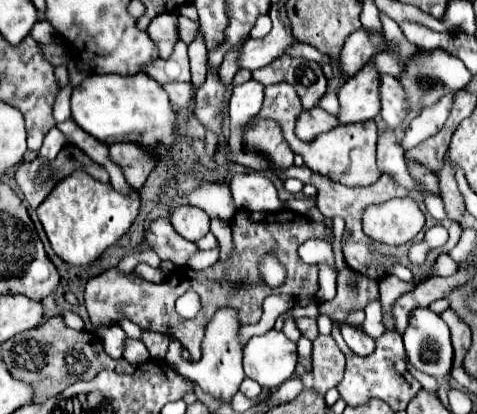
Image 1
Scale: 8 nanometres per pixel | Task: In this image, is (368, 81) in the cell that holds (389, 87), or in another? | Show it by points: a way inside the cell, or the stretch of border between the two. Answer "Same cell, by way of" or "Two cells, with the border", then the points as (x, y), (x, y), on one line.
Two cells, with the border (379, 117), (381, 111), (381, 101), (379, 92), (381, 74)

